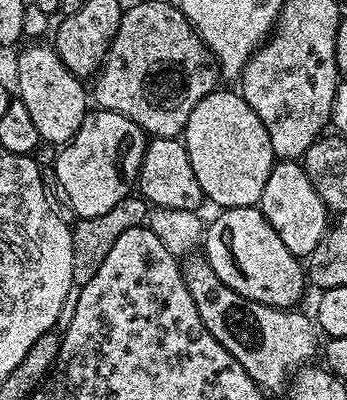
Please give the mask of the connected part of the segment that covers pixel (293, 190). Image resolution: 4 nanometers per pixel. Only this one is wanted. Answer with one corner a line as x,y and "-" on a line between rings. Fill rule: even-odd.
298,161
275,162
268,181
264,184
264,193
260,204
266,220
276,229
276,237
288,245
293,255
308,257
320,245
328,229
328,212
320,193
308,181
308,173

